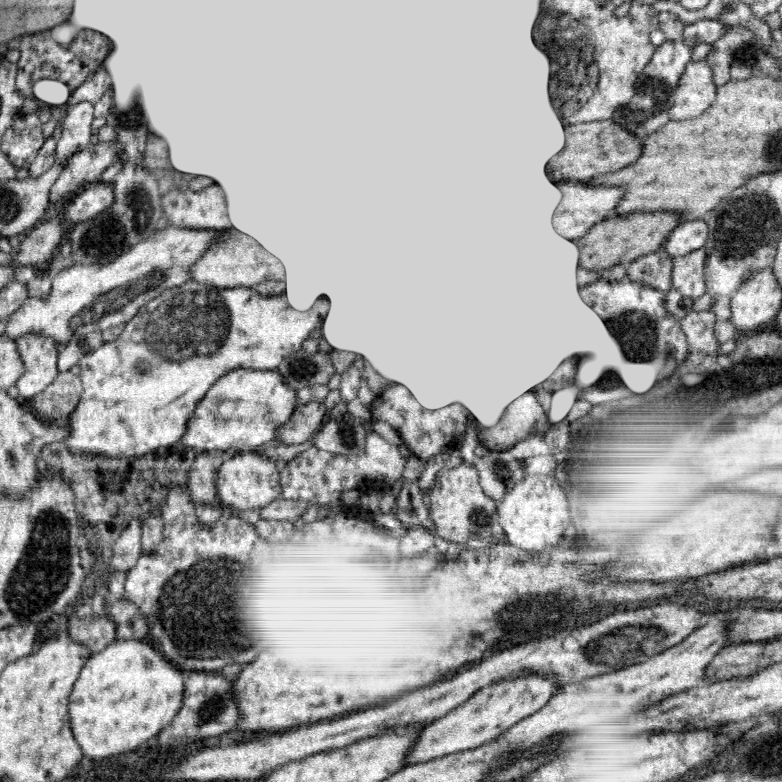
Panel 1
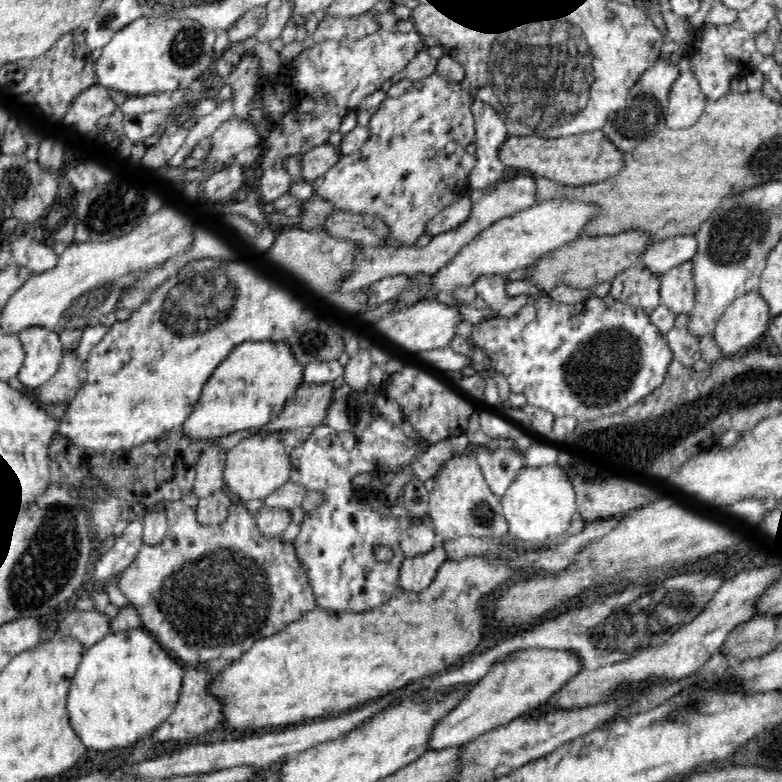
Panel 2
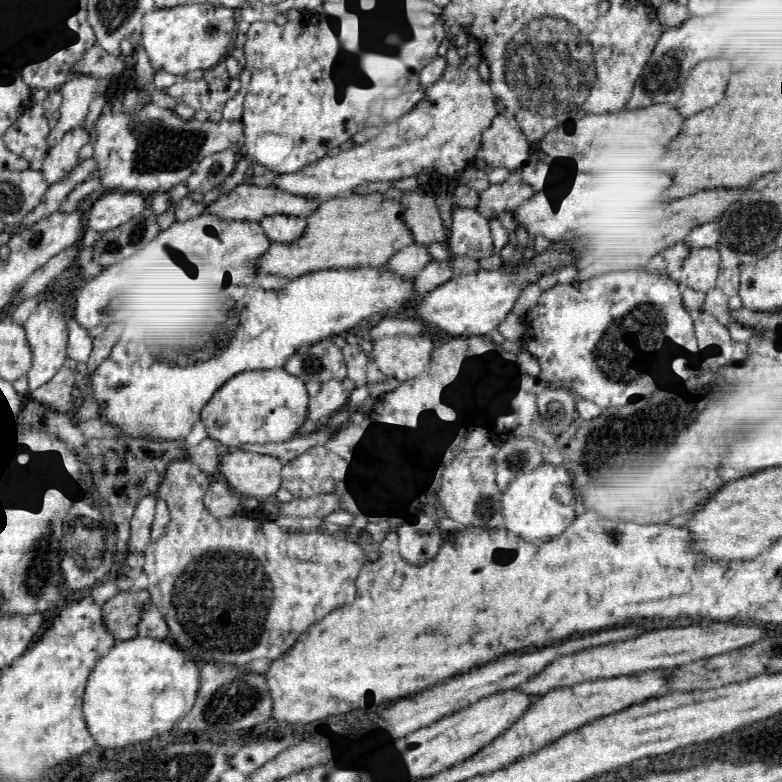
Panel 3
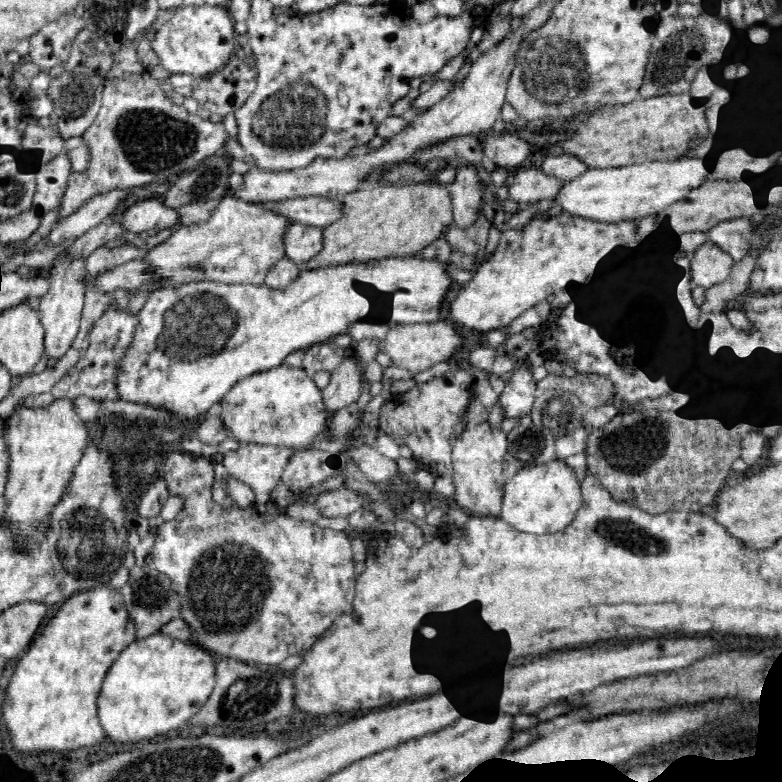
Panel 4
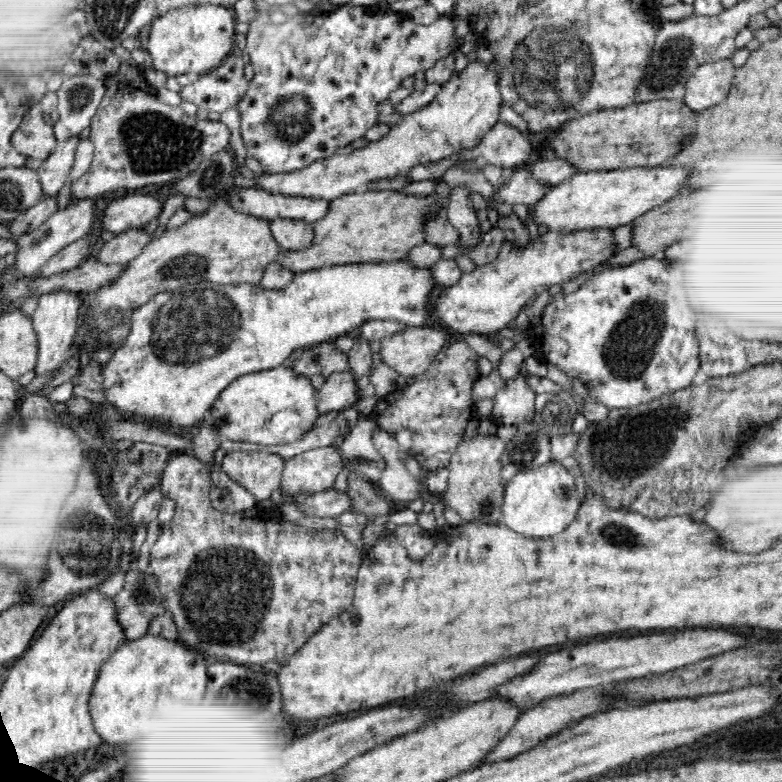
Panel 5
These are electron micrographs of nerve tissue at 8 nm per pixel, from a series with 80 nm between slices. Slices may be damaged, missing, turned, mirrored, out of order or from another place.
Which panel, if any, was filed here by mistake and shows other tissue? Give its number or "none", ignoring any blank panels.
none

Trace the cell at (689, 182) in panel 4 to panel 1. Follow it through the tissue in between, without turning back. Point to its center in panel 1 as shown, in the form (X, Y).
(567, 211)

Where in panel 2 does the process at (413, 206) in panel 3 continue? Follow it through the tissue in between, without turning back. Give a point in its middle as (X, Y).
(366, 230)

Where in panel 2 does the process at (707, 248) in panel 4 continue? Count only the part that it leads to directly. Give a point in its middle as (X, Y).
(677, 288)

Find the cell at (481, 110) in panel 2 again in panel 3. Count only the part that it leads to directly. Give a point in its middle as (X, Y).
(504, 145)

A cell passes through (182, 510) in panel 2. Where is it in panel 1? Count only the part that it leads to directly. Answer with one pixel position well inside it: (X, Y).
(218, 591)

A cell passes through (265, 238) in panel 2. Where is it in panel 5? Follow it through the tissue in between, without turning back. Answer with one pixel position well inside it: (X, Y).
(290, 234)

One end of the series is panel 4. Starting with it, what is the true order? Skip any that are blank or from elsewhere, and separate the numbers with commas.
4, 5, 3, 1, 2

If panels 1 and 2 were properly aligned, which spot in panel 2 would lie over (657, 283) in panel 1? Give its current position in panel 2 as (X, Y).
(650, 295)

